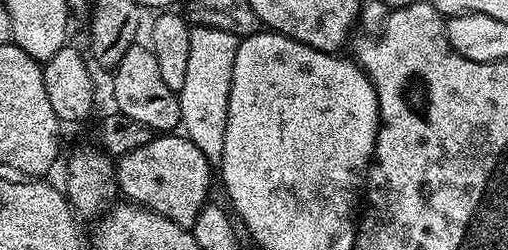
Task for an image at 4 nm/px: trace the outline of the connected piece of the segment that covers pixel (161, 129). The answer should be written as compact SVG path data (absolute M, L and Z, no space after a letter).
M134 42L127 50L127 54L123 54L117 67L112 69L111 76L113 76L113 100L117 103L114 104L116 111L147 126L157 134L172 133L180 125L181 101L178 93L173 92L171 86L163 82L159 62L155 62L152 48L144 43Z

